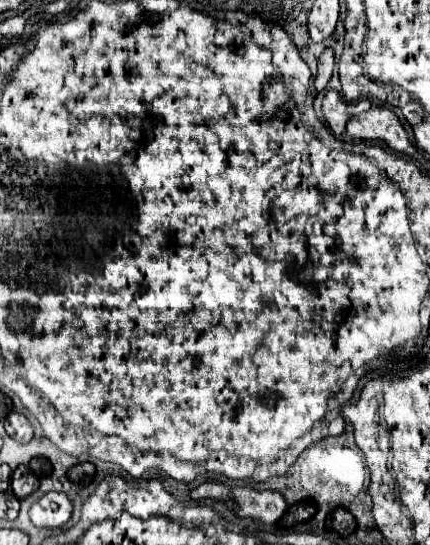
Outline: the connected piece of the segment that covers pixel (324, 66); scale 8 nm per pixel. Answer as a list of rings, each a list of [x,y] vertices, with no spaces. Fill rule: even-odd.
[[[325,49],[318,60],[318,70],[314,78],[314,87],[317,91],[326,88],[334,71],[335,54],[332,49]]]

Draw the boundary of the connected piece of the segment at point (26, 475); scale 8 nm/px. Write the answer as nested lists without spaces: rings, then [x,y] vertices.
[[[19,465],[13,471],[13,479],[11,479],[11,489],[19,499],[25,499],[27,495],[31,495],[39,485],[39,479],[23,465]]]

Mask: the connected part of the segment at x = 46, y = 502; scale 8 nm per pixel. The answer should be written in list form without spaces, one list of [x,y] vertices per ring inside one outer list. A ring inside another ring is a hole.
[[[49,491],[29,509],[29,517],[37,527],[61,527],[71,519],[73,505],[65,493]]]

